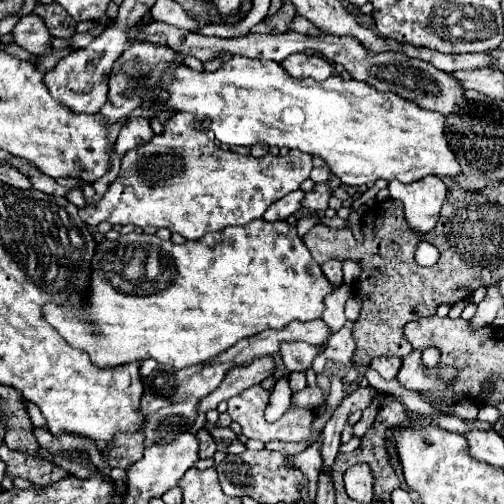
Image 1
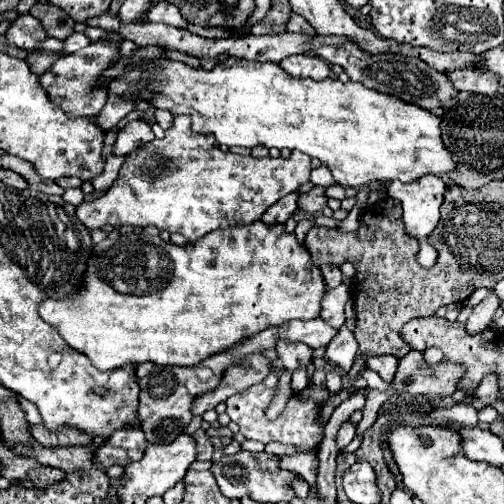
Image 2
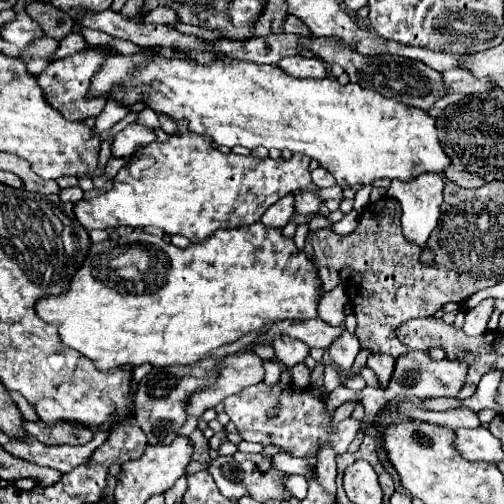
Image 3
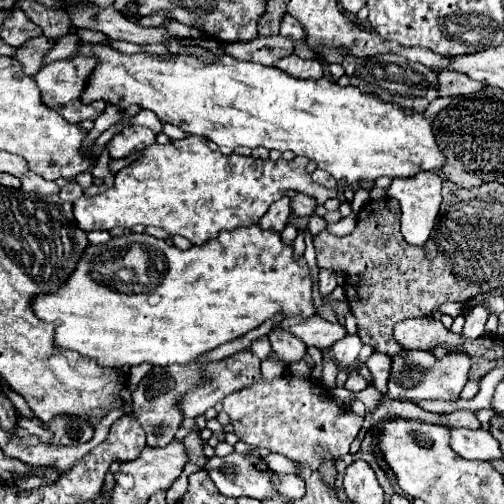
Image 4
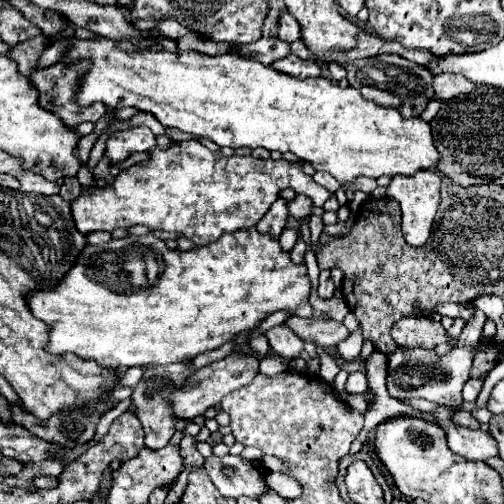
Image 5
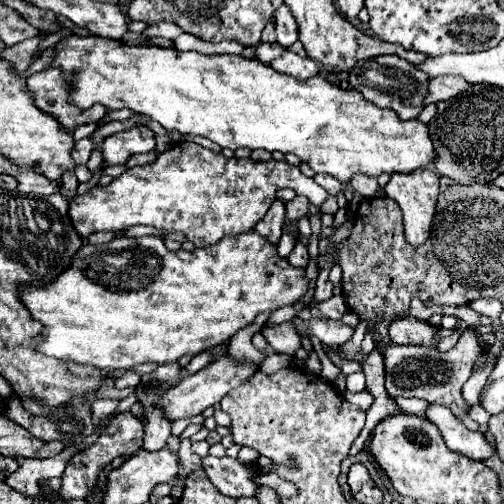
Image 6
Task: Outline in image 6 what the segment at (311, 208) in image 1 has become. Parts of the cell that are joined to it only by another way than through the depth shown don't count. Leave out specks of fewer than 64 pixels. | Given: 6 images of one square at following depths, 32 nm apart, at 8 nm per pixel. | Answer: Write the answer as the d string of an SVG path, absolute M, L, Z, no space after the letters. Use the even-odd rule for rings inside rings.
M296 196L294 200L286 202L284 206L286 206L286 218L288 220L298 220L298 218L308 214L308 198L304 198L304 196Z

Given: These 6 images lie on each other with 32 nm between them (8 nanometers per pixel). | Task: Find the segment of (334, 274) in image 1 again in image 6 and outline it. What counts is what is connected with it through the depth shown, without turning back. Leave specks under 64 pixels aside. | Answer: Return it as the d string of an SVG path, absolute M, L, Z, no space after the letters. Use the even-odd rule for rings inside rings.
M320 270L320 276L318 276L318 282L316 282L316 292L314 292L314 302L324 302L328 298L332 298L332 282L328 280L328 272L330 270Z

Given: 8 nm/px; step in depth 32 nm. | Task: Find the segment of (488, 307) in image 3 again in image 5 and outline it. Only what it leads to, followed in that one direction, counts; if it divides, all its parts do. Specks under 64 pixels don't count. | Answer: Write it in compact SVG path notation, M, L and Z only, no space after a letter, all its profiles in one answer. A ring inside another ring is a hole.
M476 310L474 320L466 322L456 346L446 352L446 354L436 354L434 350L428 348L404 348L398 346L394 352L388 352L388 378L386 386L390 396L394 398L424 398L442 406L452 406L458 410L458 406L464 402L462 400L462 386L470 378L470 368L472 368L472 358L476 350L476 342L482 338L482 326L484 326L486 314Z

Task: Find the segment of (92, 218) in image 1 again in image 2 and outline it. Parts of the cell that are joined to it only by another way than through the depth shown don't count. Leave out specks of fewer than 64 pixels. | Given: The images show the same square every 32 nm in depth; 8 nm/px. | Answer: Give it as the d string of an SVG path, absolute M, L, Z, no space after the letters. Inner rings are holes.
M180 116L174 118L174 126L166 130L164 140L156 138L126 156L110 190L92 202L84 200L76 208L76 216L90 230L106 224L114 228L124 224L156 226L196 242L218 228L260 220L270 204L310 182L310 170L310 158L302 152L292 152L290 158L254 158L222 152L214 146L212 136L192 132L188 116Z

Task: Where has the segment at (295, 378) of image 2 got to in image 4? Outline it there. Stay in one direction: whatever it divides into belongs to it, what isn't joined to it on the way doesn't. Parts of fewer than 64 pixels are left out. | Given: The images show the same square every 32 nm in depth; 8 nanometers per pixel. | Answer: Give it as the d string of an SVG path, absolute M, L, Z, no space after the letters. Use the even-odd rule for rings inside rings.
M304 360L292 362L292 364L288 366L288 372L294 374L294 376L298 376L298 378L310 378L310 368L308 368L308 364L306 364Z

